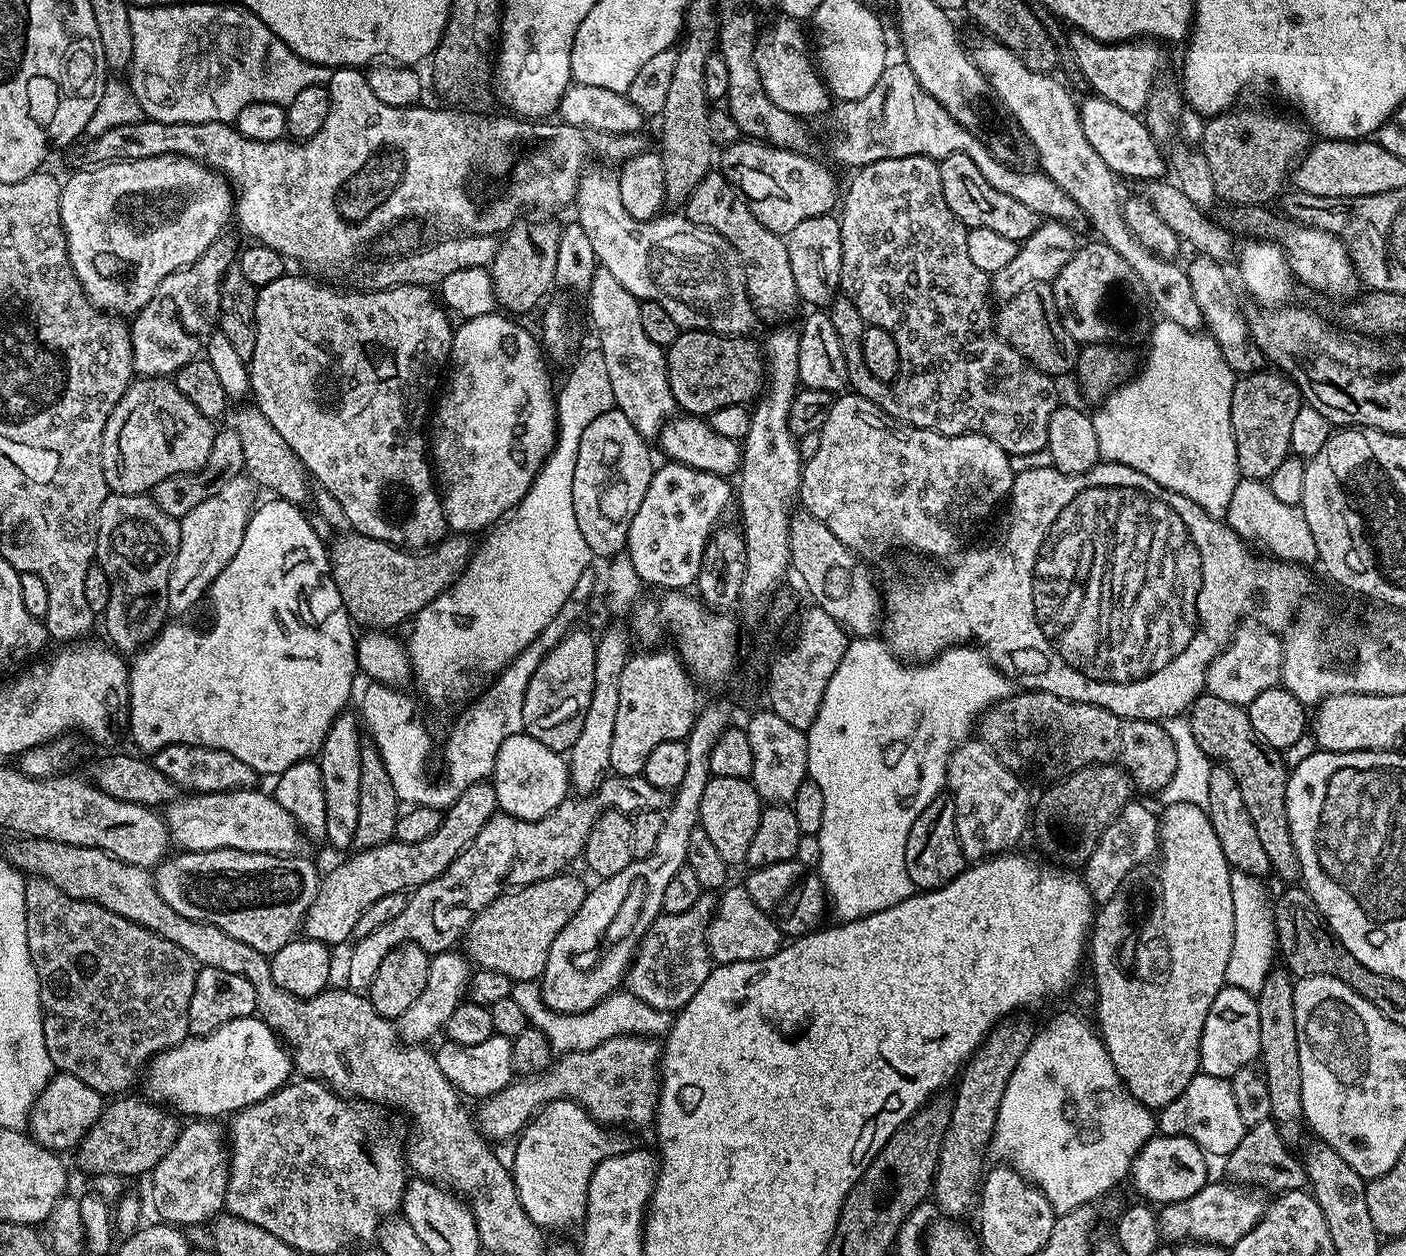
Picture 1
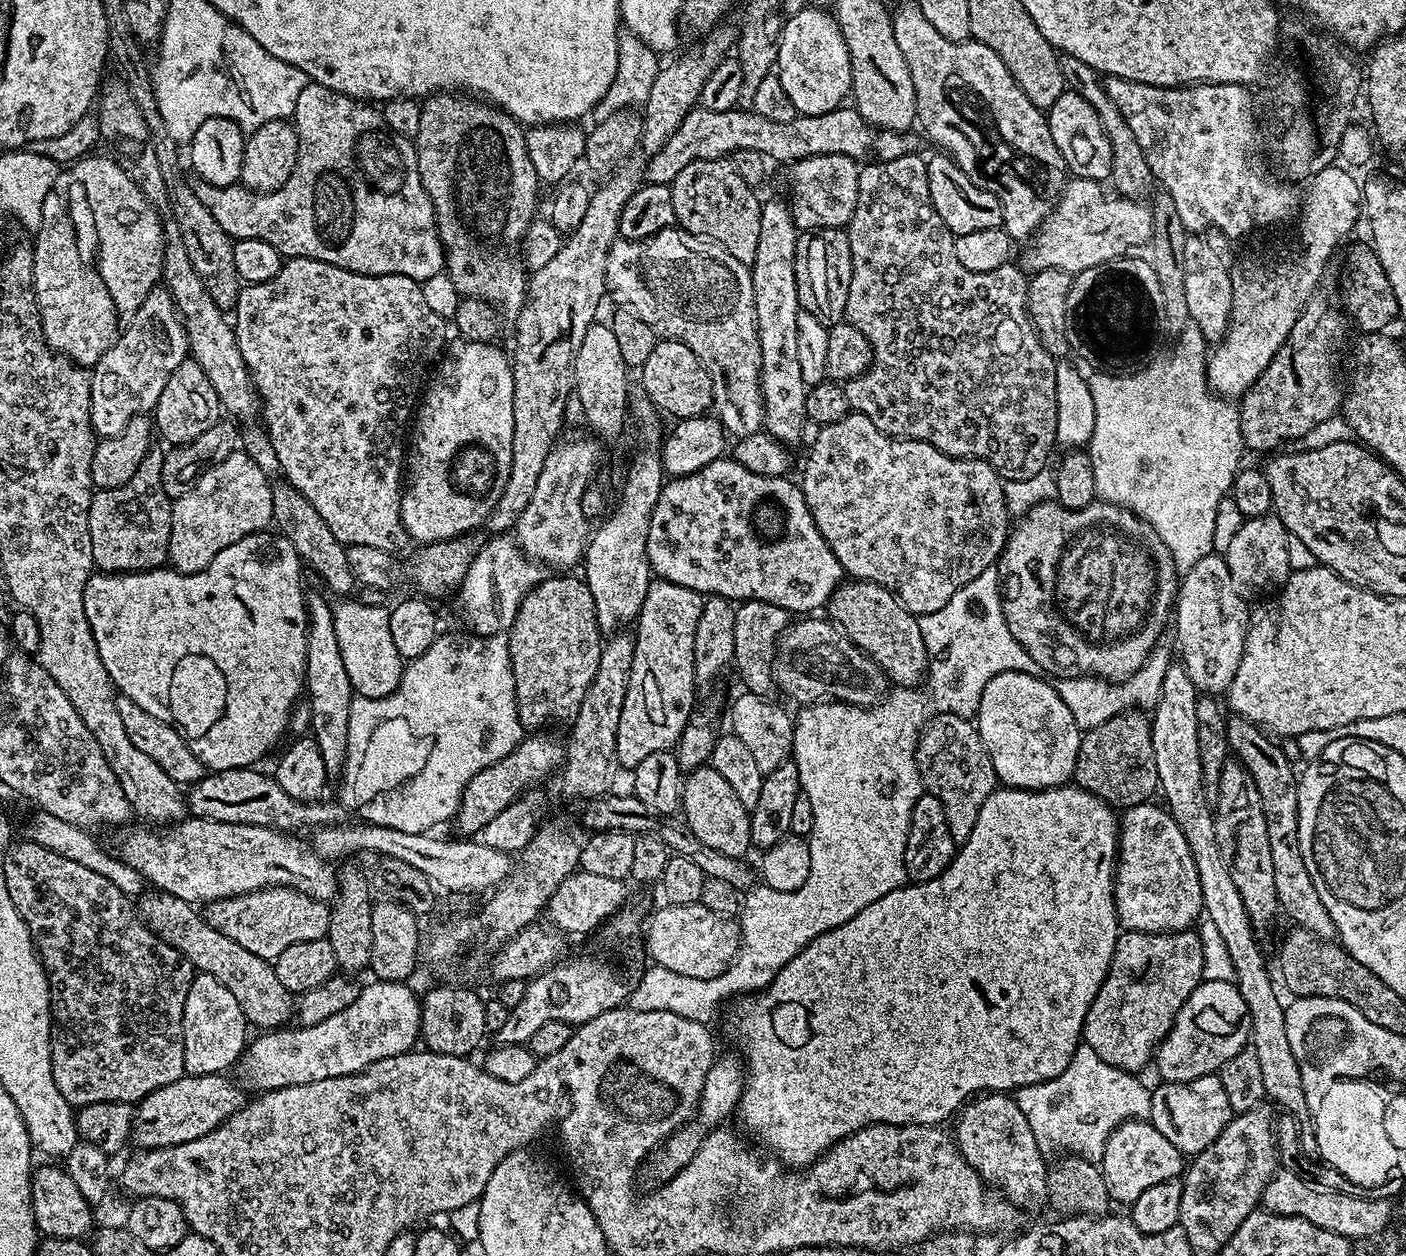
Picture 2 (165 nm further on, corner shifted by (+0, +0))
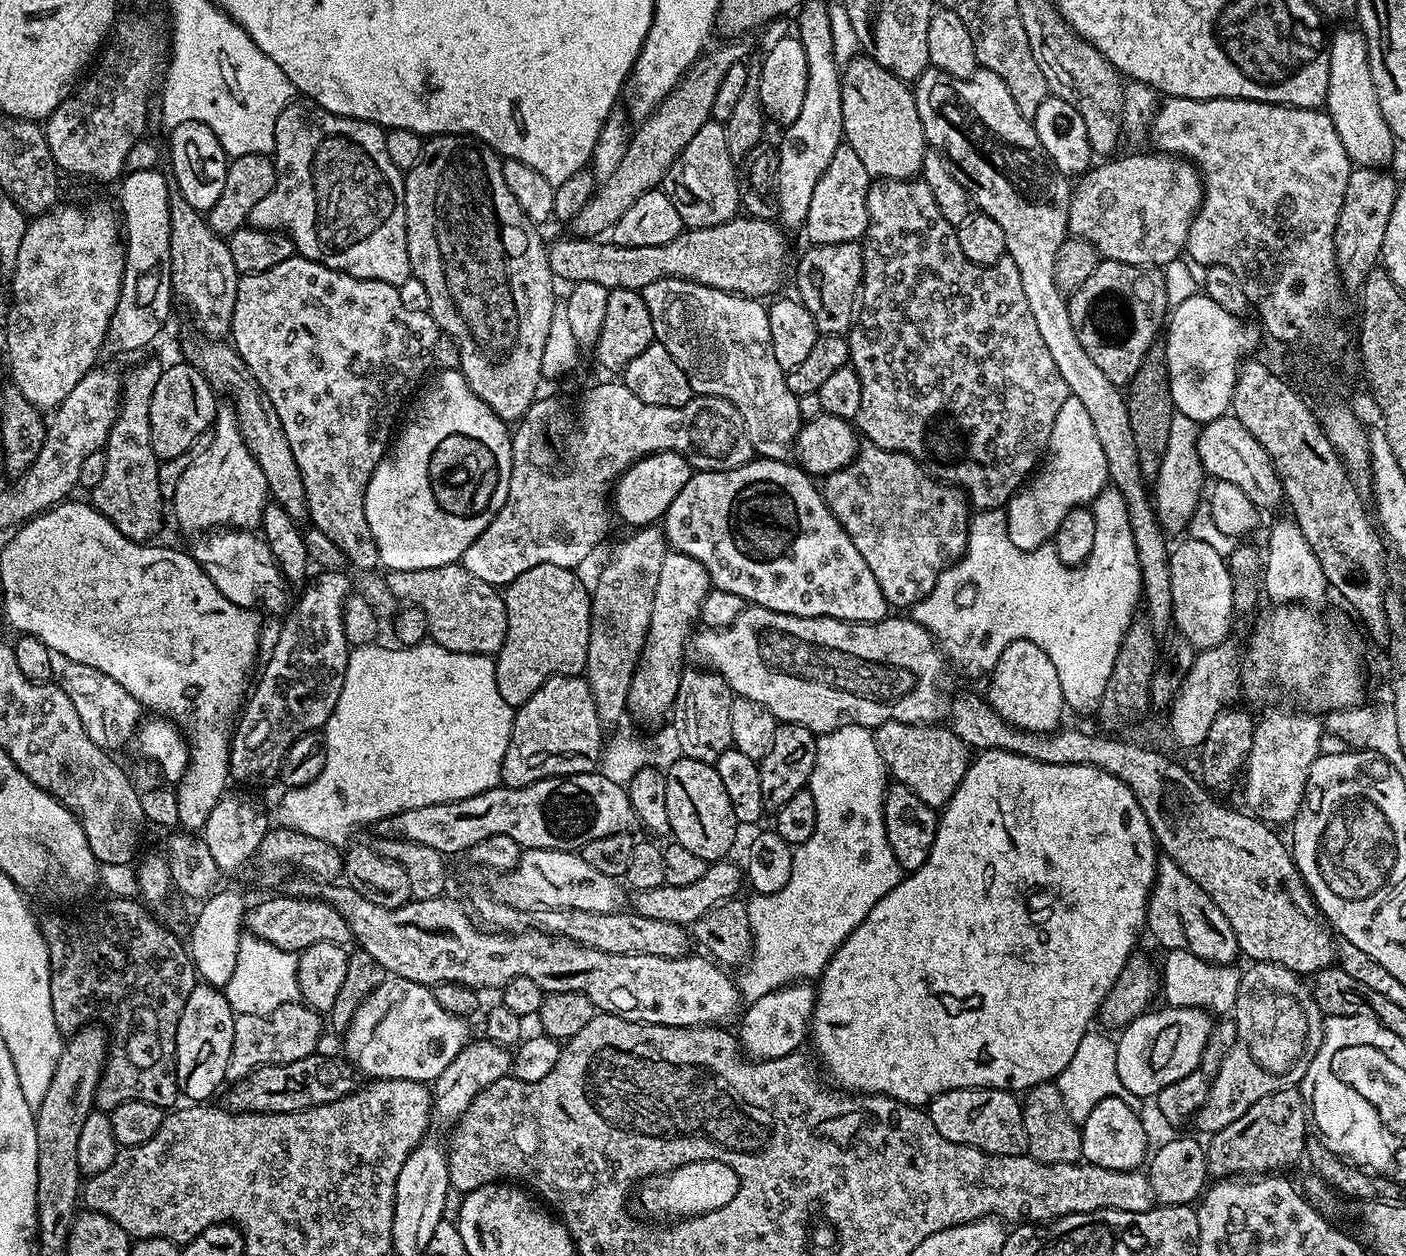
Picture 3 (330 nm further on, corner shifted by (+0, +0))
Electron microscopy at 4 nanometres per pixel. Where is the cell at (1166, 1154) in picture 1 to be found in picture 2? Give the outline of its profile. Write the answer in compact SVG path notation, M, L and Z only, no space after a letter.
M1126 1120L1110 1134L1104 1156L1098 1165L1105 1176L1110 1200L1130 1206L1138 1194L1142 1194L1142 1190L1158 1186L1158 1182L1177 1179L1185 1171L1186 1157L1178 1150L1178 1146L1174 1146L1174 1142L1158 1134L1148 1120Z

